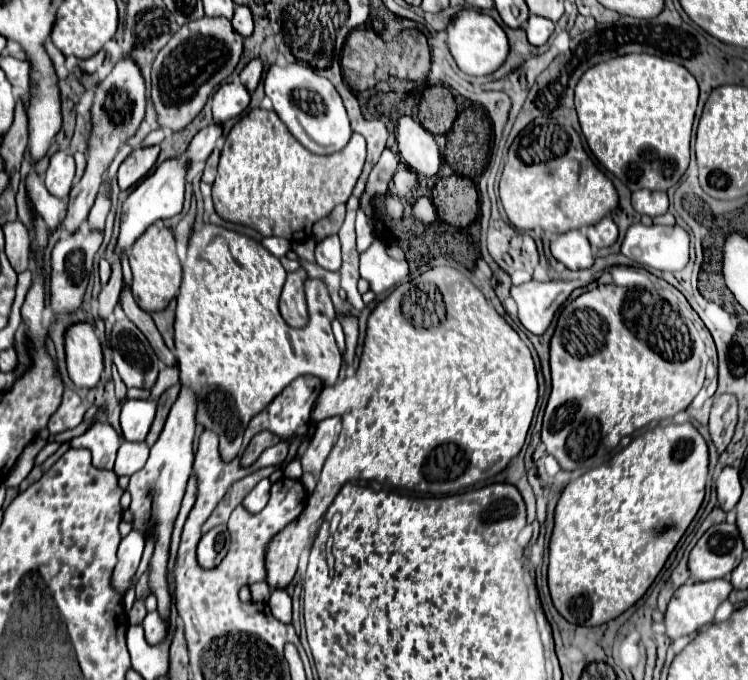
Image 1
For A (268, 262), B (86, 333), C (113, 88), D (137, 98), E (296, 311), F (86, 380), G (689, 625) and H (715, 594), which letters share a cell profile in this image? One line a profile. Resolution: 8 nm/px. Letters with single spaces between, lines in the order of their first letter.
A
B F
C D
E
G H

